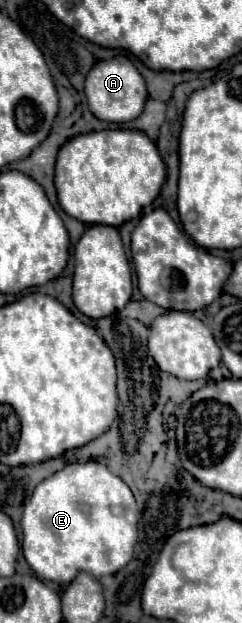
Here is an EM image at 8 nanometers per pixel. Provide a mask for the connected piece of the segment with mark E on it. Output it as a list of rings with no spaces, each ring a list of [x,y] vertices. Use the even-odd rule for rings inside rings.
[[[99,462],[69,464],[35,488],[31,500],[25,504],[21,528],[23,556],[37,578],[57,584],[69,584],[77,576],[77,572],[89,572],[91,576],[99,578],[119,572],[133,558],[133,550],[137,544],[137,506],[129,486],[107,466]]]

